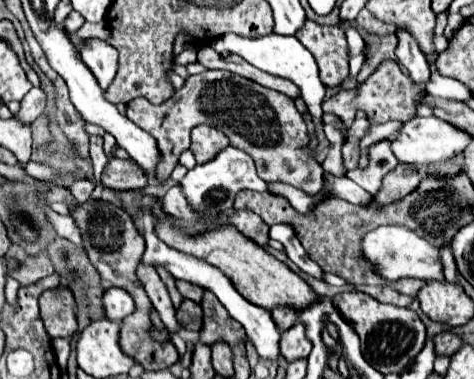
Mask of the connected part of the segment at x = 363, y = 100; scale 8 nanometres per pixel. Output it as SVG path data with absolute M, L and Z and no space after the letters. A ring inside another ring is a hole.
M385 61L381 67L355 91L339 91L335 97L323 101L323 111L337 115L343 123L351 123L357 111L365 111L371 123L387 123L387 121L407 121L413 119L417 107L425 95L425 87L413 83L409 75L403 75L395 61Z

